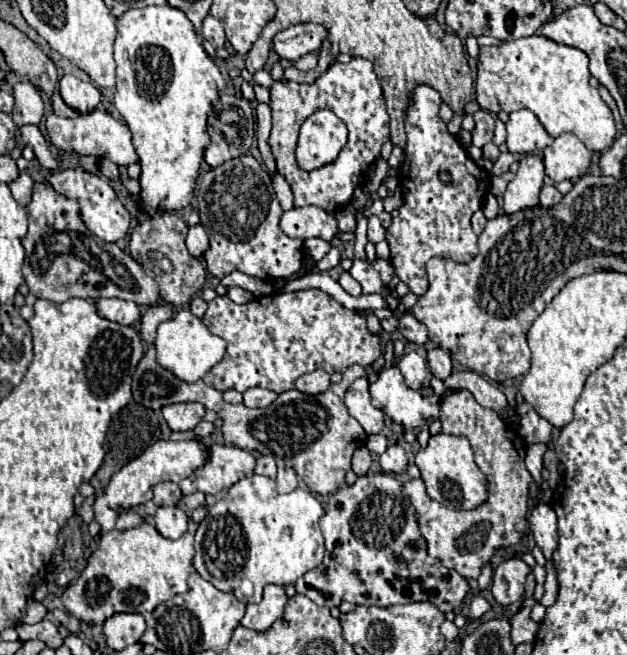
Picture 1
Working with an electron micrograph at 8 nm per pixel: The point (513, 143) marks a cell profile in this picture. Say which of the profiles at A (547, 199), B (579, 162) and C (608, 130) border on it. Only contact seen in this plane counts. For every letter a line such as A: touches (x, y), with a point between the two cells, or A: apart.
A: apart
B: touches (547, 145)
C: touches (537, 118)

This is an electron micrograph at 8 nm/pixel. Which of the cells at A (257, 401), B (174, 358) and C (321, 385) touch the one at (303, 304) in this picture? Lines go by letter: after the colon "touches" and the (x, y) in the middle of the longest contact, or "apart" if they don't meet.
A: touches (261, 387)
B: touches (220, 337)
C: touches (308, 372)

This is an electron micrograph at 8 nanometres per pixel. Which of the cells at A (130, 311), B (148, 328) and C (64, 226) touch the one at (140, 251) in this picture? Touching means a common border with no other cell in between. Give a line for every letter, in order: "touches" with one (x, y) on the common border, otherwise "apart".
A: apart
B: touches (167, 303)
C: touches (146, 273)

